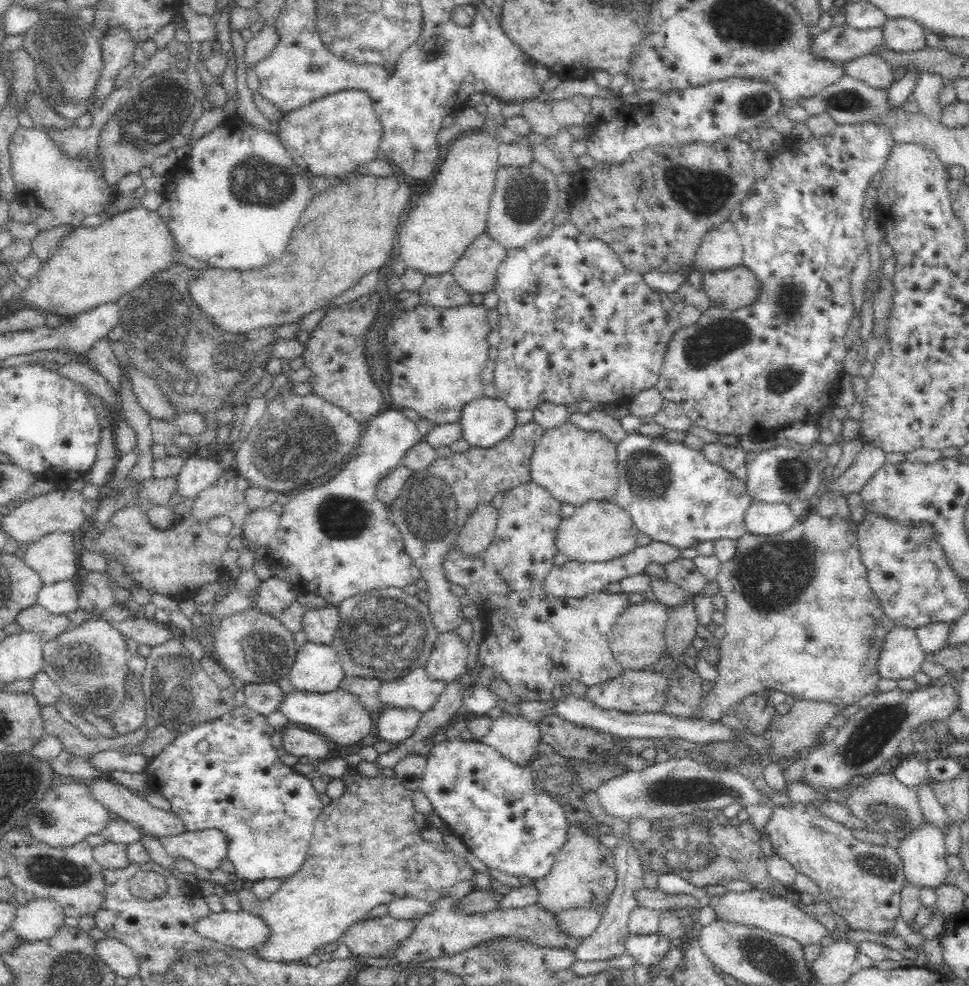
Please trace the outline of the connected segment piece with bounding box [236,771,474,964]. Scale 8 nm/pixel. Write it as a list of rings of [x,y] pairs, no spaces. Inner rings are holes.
[[[355,771],[353,775],[348,775],[346,772],[343,779],[347,786],[346,791],[338,799],[332,800],[328,806],[325,806],[320,816],[318,816],[317,821],[314,823],[314,834],[306,860],[302,863],[302,868],[285,879],[280,885],[280,888],[278,888],[275,893],[268,896],[268,898],[256,898],[251,889],[236,890],[240,901],[240,909],[258,915],[258,917],[268,925],[268,929],[270,929],[270,934],[267,935],[266,942],[262,942],[260,946],[256,946],[256,950],[254,950],[254,956],[257,956],[257,958],[286,964],[304,962],[313,953],[320,952],[323,945],[339,941],[348,927],[362,920],[362,918],[365,918],[365,916],[371,913],[373,908],[376,909],[379,904],[386,906],[387,902],[392,902],[392,900],[396,900],[396,898],[415,896],[420,890],[435,890],[434,888],[438,888],[438,886],[448,886],[450,889],[456,882],[460,882],[460,880],[474,879],[474,869],[470,867],[466,858],[456,856],[444,843],[434,844],[425,842],[422,839],[419,832],[420,830],[417,829],[413,821],[413,813],[415,811],[414,801],[412,799],[413,791],[408,790],[396,777],[387,778],[384,774],[365,777],[361,775],[360,772]]]

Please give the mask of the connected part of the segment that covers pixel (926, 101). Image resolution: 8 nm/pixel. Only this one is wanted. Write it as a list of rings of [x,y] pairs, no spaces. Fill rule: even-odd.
[[[916,70],[917,81],[912,88],[912,96],[917,99],[920,110],[934,121],[938,121],[942,110],[938,104],[938,94],[945,82],[936,73]]]

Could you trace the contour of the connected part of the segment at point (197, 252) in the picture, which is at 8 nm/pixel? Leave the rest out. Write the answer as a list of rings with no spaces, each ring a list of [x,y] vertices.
[[[234,115],[225,123],[216,127],[215,130],[208,132],[208,134],[197,140],[194,148],[192,148],[192,154],[186,156],[184,162],[180,162],[178,178],[176,178],[176,172],[174,172],[172,183],[165,185],[165,200],[170,208],[170,220],[167,222],[167,227],[172,232],[172,239],[174,239],[176,246],[182,248],[188,256],[193,256],[212,268],[245,271],[250,270],[250,268],[256,268],[256,266],[266,266],[268,262],[278,260],[282,256],[282,252],[286,250],[288,238],[292,236],[292,230],[296,228],[298,218],[302,216],[302,212],[306,210],[306,206],[312,200],[312,190],[310,179],[300,171],[299,166],[287,155],[287,151],[284,149],[278,136],[274,136],[272,132],[266,132],[266,130],[258,130]]]

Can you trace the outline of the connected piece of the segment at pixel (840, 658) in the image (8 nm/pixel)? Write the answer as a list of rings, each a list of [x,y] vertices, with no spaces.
[[[810,510],[805,513],[804,520],[800,518],[799,522],[786,532],[771,534],[771,536],[744,533],[738,539],[737,552],[734,558],[720,565],[716,582],[718,584],[718,592],[725,598],[726,608],[724,612],[726,619],[722,626],[725,630],[725,635],[720,643],[720,659],[715,665],[718,670],[716,685],[701,700],[697,718],[718,722],[721,720],[722,714],[732,712],[736,708],[736,704],[742,702],[742,698],[746,698],[748,694],[761,693],[765,689],[770,691],[780,690],[786,695],[793,696],[796,701],[826,702],[840,708],[855,705],[866,694],[878,691],[879,678],[876,666],[879,654],[887,632],[893,630],[895,625],[883,614],[880,601],[878,601],[878,597],[874,596],[874,592],[870,588],[866,567],[862,566],[859,556],[856,534],[852,531],[851,526],[847,522],[840,520],[837,515],[823,518]]]

